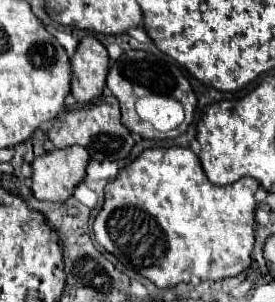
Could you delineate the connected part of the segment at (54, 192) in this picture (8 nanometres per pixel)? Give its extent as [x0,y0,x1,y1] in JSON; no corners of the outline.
[32,146,90,202]

